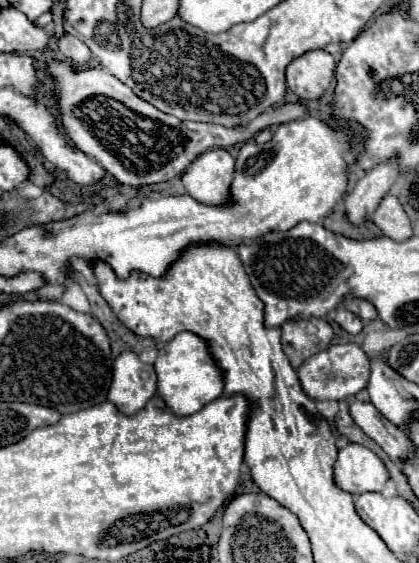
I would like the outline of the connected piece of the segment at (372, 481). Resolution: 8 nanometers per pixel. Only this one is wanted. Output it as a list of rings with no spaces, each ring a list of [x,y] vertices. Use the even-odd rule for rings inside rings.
[[[348,444],[342,448],[334,470],[336,484],[354,496],[362,492],[380,492],[390,478],[380,456],[362,444]]]

